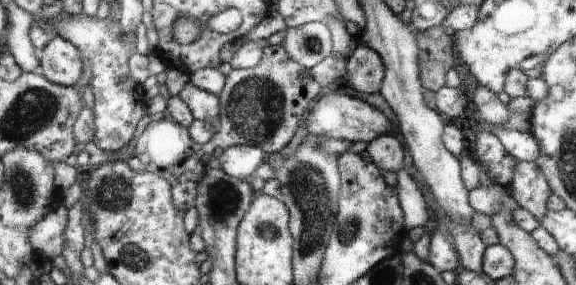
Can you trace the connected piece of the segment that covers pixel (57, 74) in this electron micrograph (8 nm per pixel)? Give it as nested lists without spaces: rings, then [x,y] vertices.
[[[59,35],[40,52],[41,72],[54,83],[78,86],[84,77],[85,59],[83,52]]]

